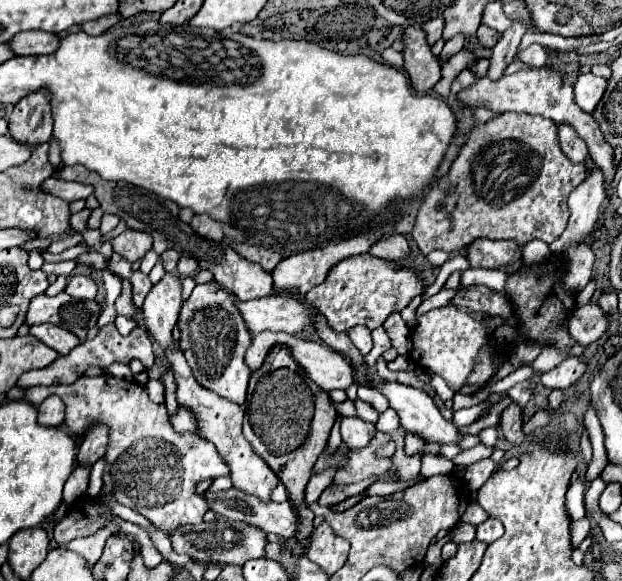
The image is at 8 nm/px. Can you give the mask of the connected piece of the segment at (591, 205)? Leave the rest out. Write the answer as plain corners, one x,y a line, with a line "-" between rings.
592,168
586,174
586,180
574,188
574,192
568,198
570,206
570,222
564,234
550,244
552,252
562,252
566,244
584,242
592,230
596,228
596,222
602,212
602,202
606,200
604,190
604,176
600,168

